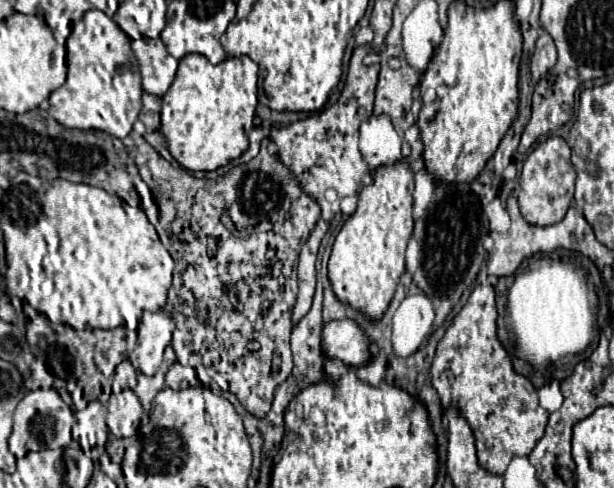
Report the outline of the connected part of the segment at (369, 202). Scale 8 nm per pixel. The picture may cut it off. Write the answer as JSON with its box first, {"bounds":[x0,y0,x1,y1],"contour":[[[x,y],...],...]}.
{"bounds":[327,164,413,322],"contour":[[[407,164],[381,166],[373,172],[371,184],[359,192],[359,206],[337,234],[327,264],[335,296],[359,310],[373,322],[381,320],[401,274],[405,272],[405,248],[413,232],[413,172]]]}

